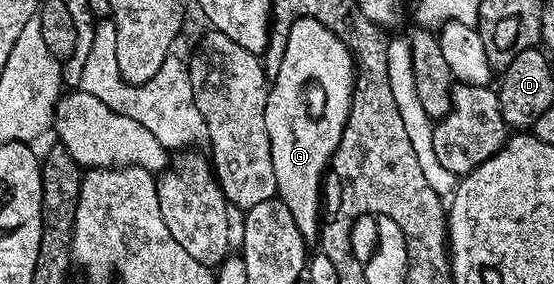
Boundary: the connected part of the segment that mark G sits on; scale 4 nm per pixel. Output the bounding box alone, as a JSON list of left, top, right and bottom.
[264,16,356,242]

